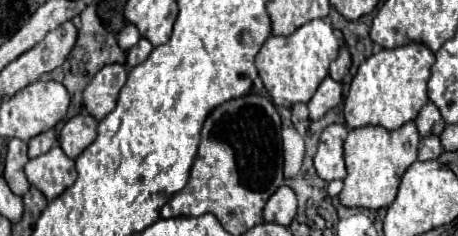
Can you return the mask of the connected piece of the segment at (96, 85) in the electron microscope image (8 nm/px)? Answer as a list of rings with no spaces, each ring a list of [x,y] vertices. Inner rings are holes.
[[[106,65],[92,77],[88,87],[84,89],[84,107],[96,121],[102,121],[102,117],[106,117],[106,113],[114,109],[118,93],[126,83],[126,75],[128,73],[124,65]]]

